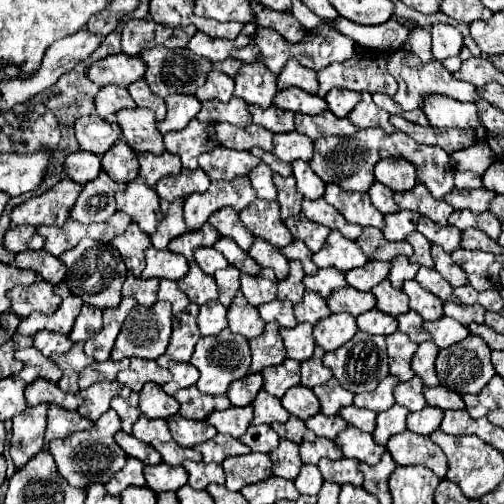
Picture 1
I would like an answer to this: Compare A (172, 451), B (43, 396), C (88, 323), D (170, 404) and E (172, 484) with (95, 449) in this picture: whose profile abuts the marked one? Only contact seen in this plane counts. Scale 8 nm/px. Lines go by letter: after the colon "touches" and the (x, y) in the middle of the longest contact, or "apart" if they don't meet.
A: apart
B: apart
C: apart
D: apart
E: apart

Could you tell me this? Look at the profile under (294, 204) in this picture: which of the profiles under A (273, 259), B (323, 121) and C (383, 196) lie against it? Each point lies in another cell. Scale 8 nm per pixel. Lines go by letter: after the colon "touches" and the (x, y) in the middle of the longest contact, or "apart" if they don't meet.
A: apart
B: apart
C: apart

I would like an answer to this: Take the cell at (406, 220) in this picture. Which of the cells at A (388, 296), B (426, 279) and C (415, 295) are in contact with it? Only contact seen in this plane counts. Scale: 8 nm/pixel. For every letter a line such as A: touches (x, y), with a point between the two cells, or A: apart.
A: apart
B: apart
C: apart

